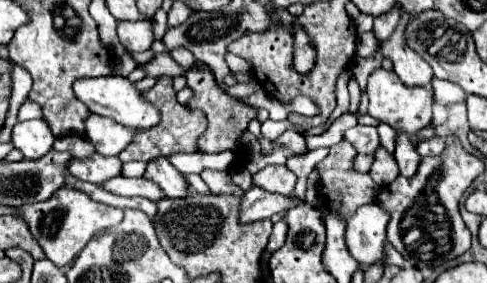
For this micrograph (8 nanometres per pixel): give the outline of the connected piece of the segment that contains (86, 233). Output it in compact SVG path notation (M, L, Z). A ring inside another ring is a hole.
M58 189L48 201L22 205L22 215L36 241L40 243L44 255L58 267L68 265L92 239L92 235L116 227L122 221L122 209L114 209L92 201L86 193L74 189Z

